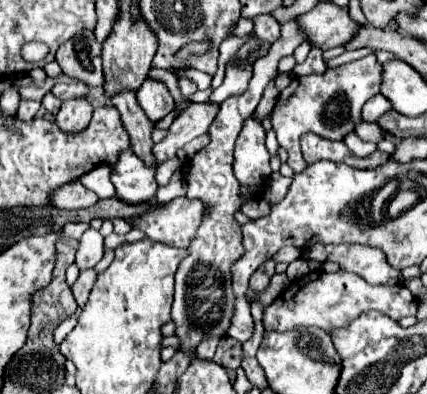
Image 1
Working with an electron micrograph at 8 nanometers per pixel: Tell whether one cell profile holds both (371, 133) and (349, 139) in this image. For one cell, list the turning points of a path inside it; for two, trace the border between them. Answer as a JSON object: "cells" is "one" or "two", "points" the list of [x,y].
{"cells":"two","points":[[354,132],[362,140],[371,143],[376,143]]}

